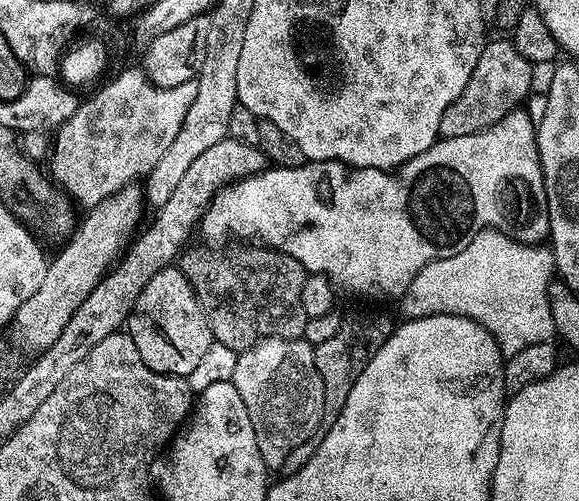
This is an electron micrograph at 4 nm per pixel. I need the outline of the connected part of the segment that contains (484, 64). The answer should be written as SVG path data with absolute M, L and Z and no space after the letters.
M488 39L481 50L481 58L477 58L477 66L473 70L465 90L447 107L445 114L441 118L441 126L439 127L440 137L461 138L461 134L477 134L481 130L501 122L501 118L505 118L510 112L516 111L522 105L519 103L530 94L531 71L533 71L531 61L523 57L521 50L517 50L514 39Z

